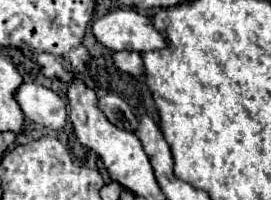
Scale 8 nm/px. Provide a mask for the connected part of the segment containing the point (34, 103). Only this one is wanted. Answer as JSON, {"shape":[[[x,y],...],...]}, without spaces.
{"shape":[[[24,82],[16,92],[16,100],[28,120],[54,132],[60,132],[66,126],[66,104],[50,88]]]}

